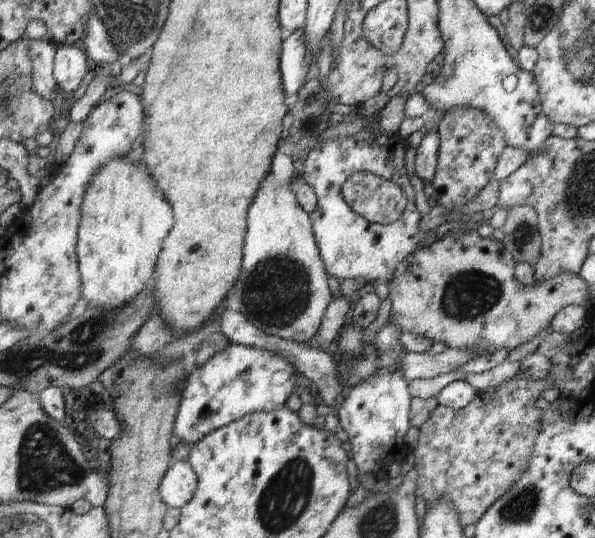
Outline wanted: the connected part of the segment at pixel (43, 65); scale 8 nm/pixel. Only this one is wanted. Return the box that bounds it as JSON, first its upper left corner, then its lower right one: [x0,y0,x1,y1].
[28,38,60,107]

